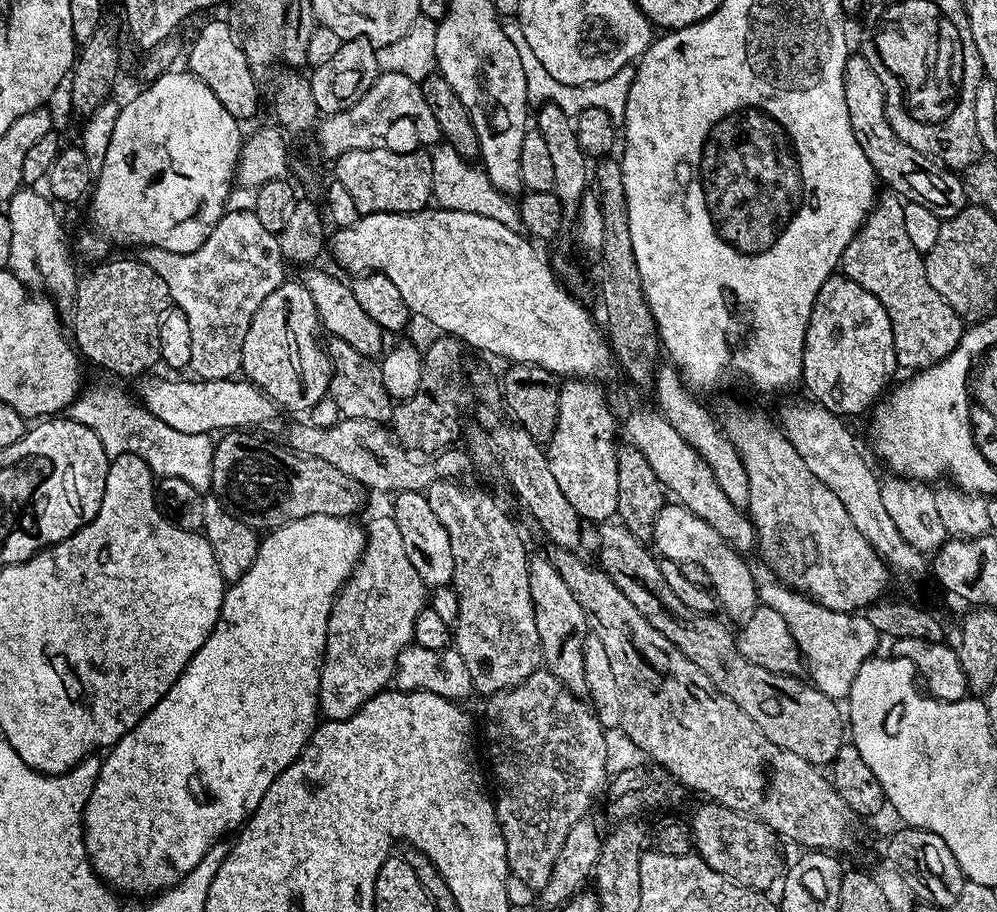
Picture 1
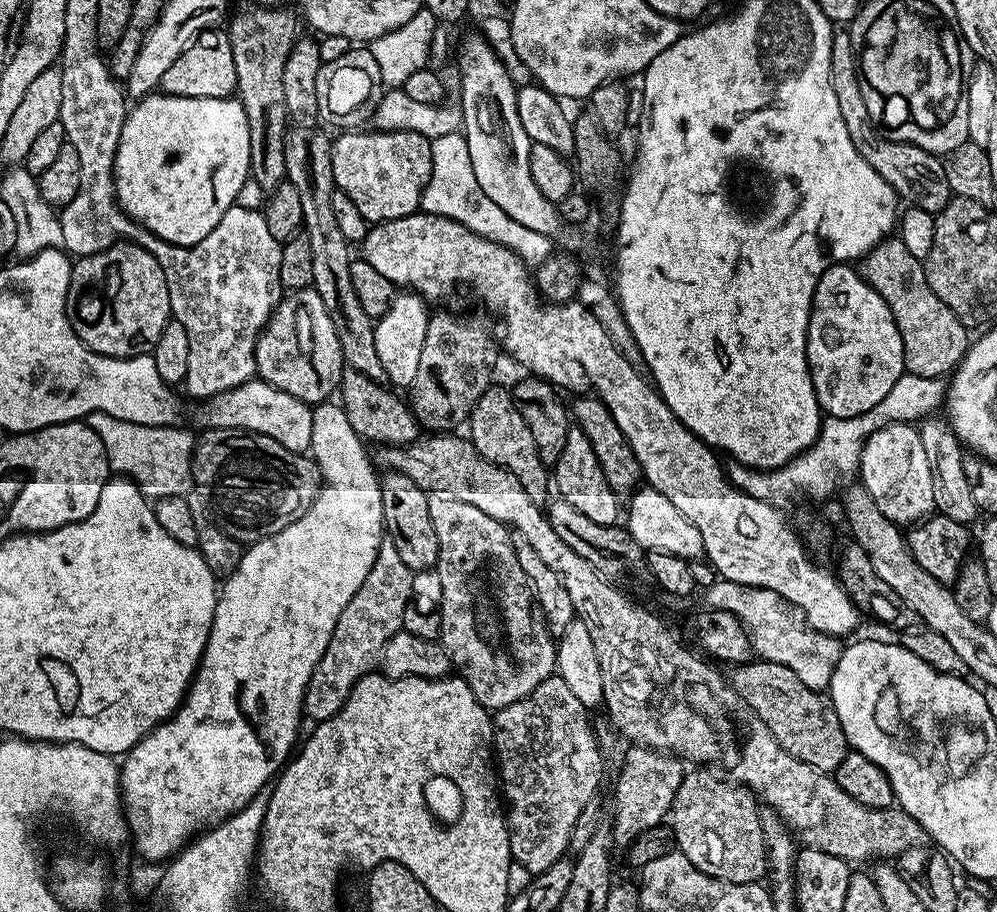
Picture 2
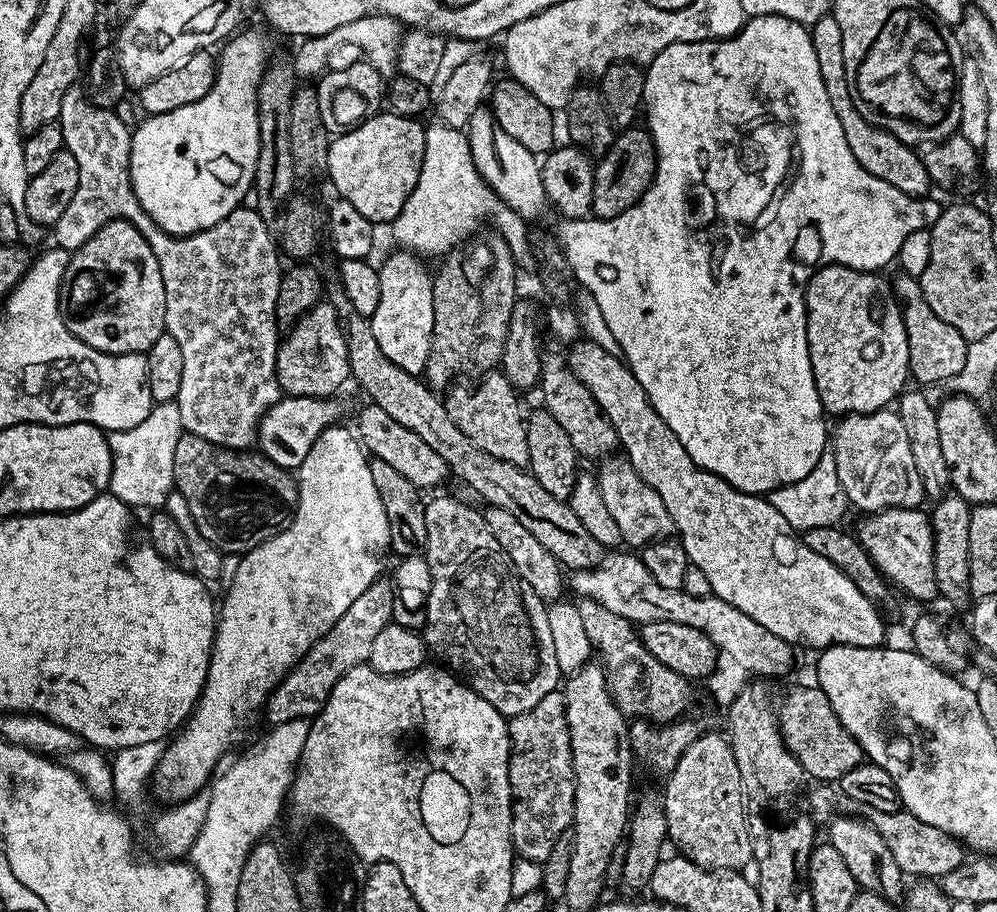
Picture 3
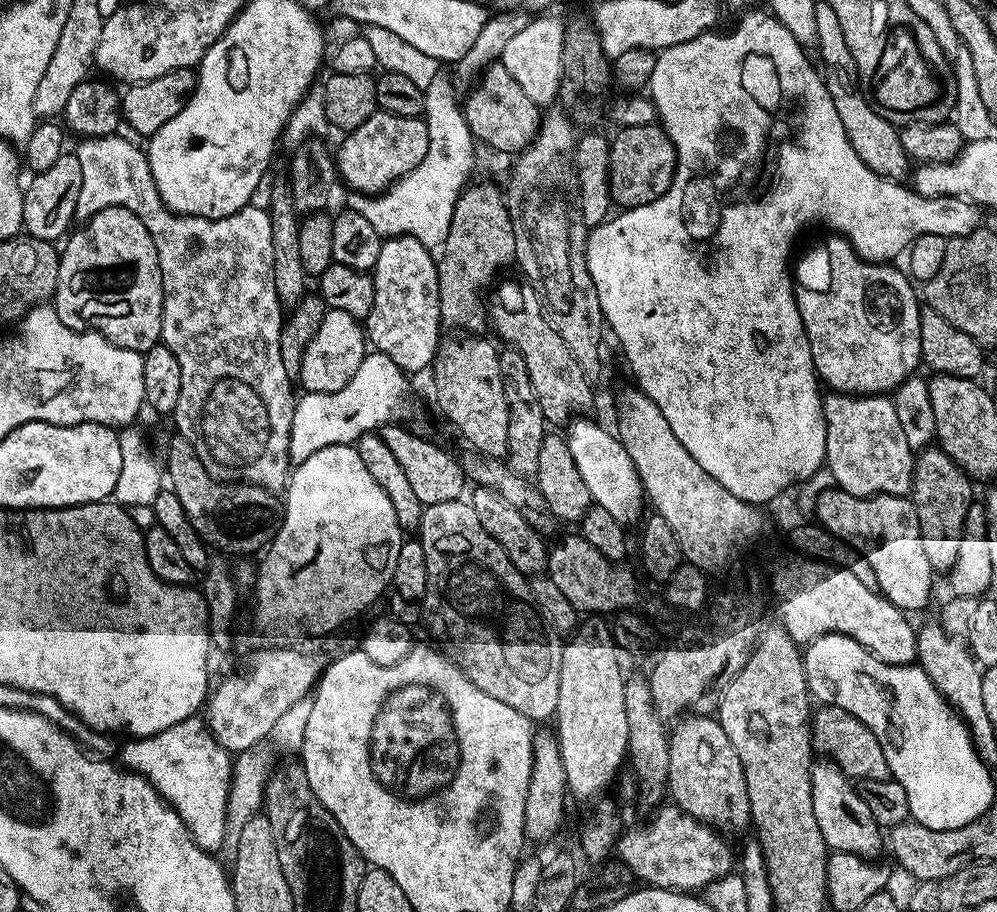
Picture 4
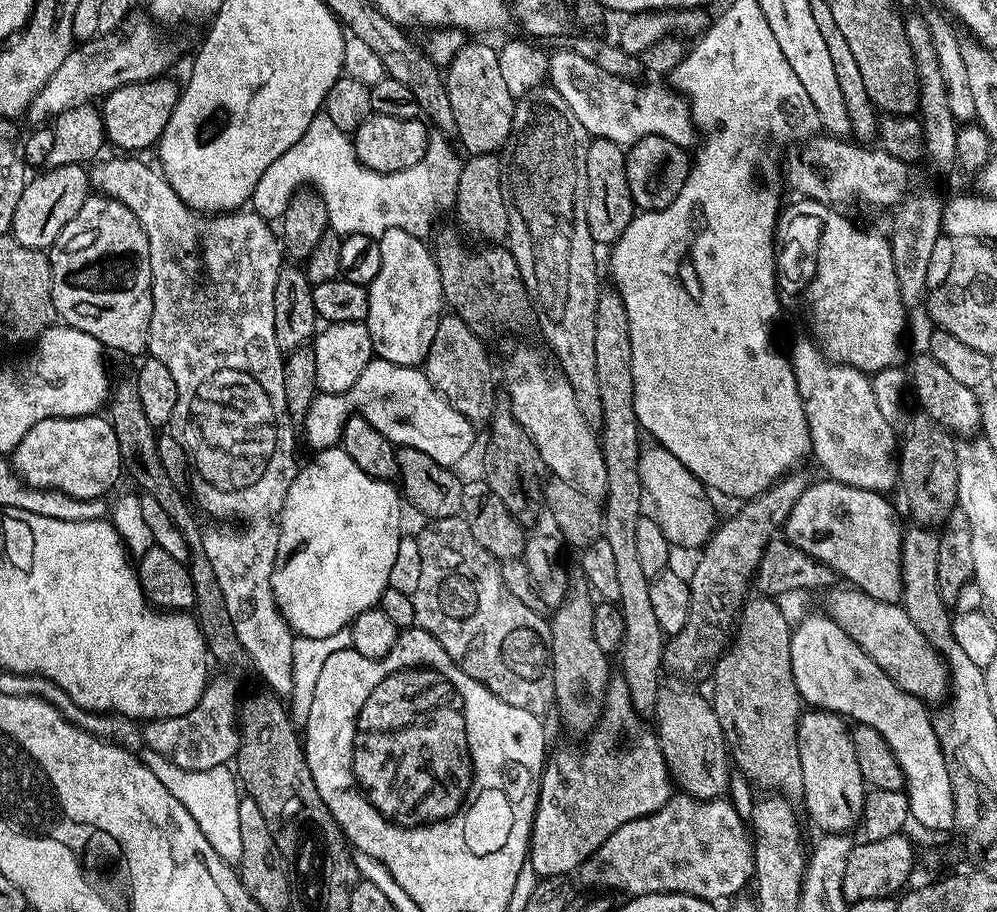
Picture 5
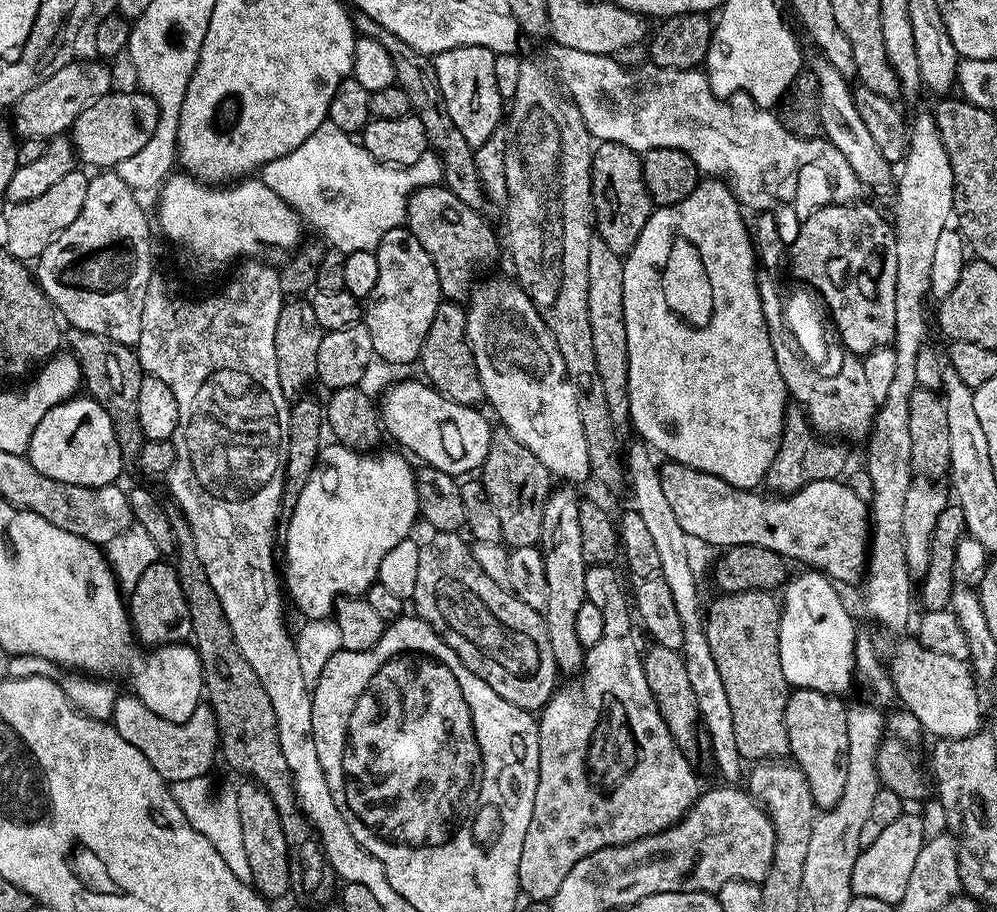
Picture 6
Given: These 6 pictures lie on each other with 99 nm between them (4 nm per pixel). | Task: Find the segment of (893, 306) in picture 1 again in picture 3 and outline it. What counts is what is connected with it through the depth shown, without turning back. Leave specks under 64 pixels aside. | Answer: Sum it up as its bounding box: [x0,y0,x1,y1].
[894,274,969,386]

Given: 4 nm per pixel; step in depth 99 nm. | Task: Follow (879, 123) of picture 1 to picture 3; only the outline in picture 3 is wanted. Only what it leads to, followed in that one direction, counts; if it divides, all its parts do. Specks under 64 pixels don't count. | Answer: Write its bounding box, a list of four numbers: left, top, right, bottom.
[810,14,933,196]

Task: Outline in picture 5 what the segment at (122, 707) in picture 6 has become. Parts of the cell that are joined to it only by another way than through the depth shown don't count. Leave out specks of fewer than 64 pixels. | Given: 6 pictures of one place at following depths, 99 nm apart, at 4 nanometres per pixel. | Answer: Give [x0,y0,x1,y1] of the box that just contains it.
[143,675,240,771]

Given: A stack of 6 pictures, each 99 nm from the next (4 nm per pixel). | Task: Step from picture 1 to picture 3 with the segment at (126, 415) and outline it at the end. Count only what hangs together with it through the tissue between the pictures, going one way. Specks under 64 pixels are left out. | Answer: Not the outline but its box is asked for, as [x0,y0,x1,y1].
[107,402,185,510]

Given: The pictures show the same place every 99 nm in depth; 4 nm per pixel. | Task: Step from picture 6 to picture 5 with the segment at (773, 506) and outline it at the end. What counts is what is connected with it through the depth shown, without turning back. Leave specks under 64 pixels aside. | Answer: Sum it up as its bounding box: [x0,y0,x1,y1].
[782,479,905,604]

